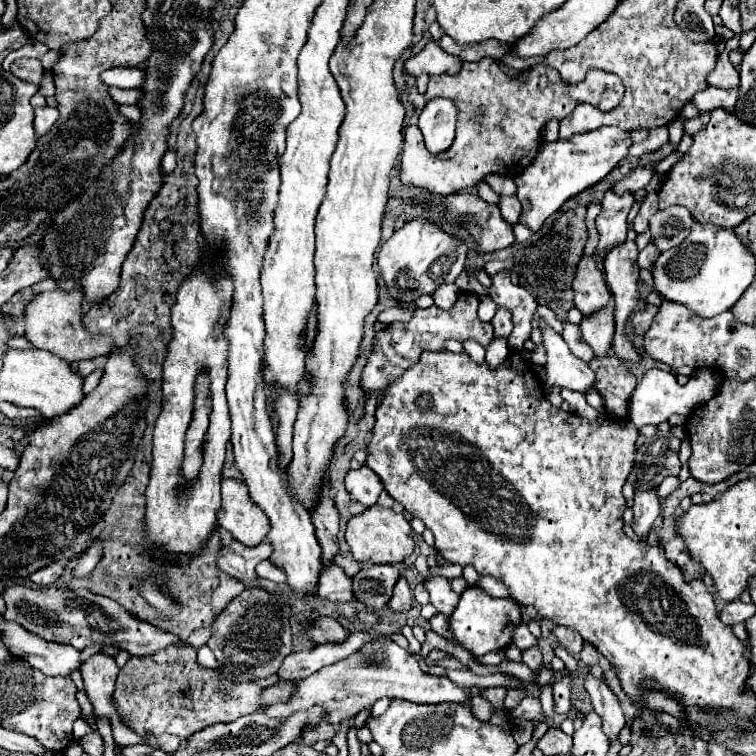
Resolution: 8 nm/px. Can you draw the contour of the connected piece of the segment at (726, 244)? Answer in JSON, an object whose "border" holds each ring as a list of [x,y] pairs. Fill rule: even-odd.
{"border":[[[695,223],[695,227],[691,227],[691,233],[685,237],[681,245],[677,245],[675,249],[663,251],[657,257],[657,261],[651,267],[651,275],[653,275],[653,289],[661,295],[661,299],[681,303],[693,315],[701,319],[711,319],[723,311],[729,311],[743,295],[743,291],[751,285],[755,277],[755,257],[751,255],[747,245],[737,235],[733,235],[733,229]]]}

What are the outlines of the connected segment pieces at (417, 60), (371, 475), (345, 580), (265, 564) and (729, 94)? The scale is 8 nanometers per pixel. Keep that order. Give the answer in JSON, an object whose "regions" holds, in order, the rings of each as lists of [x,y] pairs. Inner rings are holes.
{"regions":[[[[429,41],[421,53],[417,53],[415,57],[409,57],[405,61],[405,69],[411,73],[411,75],[421,75],[421,73],[427,73],[427,75],[443,75],[443,73],[449,73],[449,75],[455,75],[459,69],[461,69],[461,59],[455,57],[455,55],[449,55],[445,53],[437,41]]],[[[363,465],[357,471],[349,471],[345,477],[345,487],[347,493],[365,507],[375,505],[383,491],[379,475],[375,475],[375,471],[371,471],[367,465]]],[[[323,567],[321,569],[321,579],[319,579],[319,587],[317,587],[317,595],[321,599],[327,601],[337,601],[337,603],[347,603],[355,599],[353,593],[353,585],[351,585],[351,577],[347,577],[347,573],[337,567]]],[[[269,559],[262,561],[256,567],[256,572],[260,578],[273,581],[273,583],[285,583],[287,577],[283,575],[283,571],[275,569],[275,565]]],[[[707,87],[705,91],[699,91],[699,95],[695,95],[693,103],[699,111],[713,111],[717,108],[729,108],[735,110],[739,99],[739,90],[721,89],[716,87]]]]}

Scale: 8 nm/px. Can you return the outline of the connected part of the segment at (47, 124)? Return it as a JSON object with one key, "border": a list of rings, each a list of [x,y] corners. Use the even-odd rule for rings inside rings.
{"border":[[[41,107],[41,109],[35,109],[35,133],[37,135],[45,135],[53,125],[55,121],[59,119],[59,113],[55,107]]]}

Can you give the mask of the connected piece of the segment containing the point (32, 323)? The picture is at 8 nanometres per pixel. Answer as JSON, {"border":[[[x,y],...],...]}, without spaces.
{"border":[[[51,291],[33,297],[25,307],[25,339],[35,349],[45,349],[65,361],[97,359],[111,351],[111,339],[107,335],[91,335],[81,325],[83,319],[83,293],[77,291]]]}

